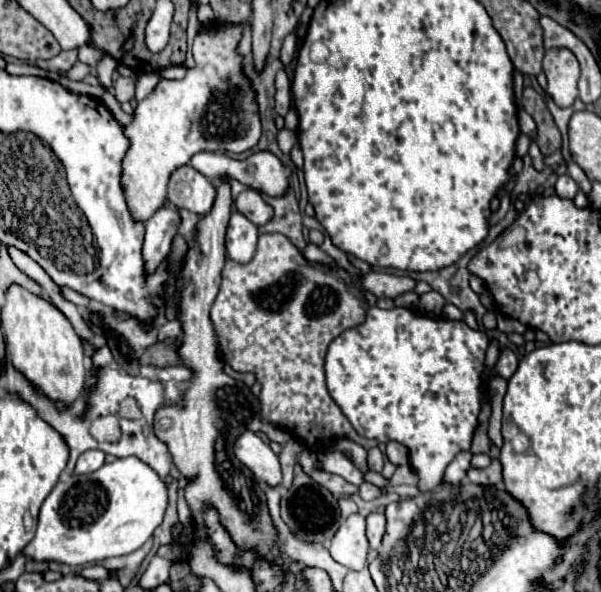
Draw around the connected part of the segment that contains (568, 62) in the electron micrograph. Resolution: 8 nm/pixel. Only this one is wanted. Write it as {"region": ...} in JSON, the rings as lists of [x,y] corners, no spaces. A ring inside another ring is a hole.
{"region":[[[555,47],[545,53],[543,73],[547,75],[547,93],[559,107],[571,107],[577,99],[579,63],[565,47]]]}

